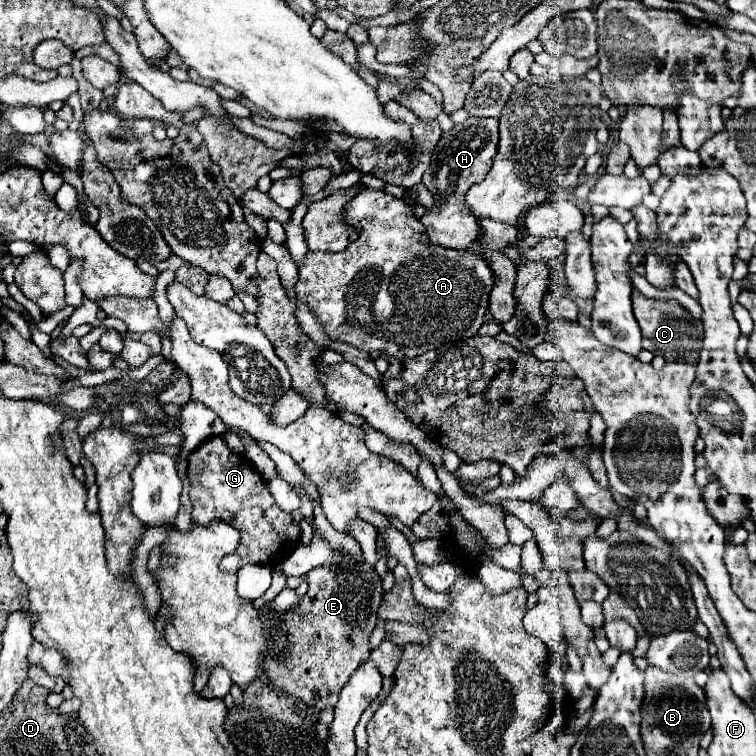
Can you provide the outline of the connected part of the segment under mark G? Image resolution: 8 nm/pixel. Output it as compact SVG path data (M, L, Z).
M209 437L189 455L187 477L191 483L189 497L193 503L193 521L207 525L213 519L223 519L241 533L241 543L237 547L239 565L265 565L281 557L285 561L299 545L299 523L295 523L291 513L277 507L267 489L267 481L257 473L255 465L245 455L233 453L223 437Z

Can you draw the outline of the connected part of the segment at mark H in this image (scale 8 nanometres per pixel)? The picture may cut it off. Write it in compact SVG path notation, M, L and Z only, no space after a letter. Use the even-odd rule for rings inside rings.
M469 117L465 123L453 125L453 129L443 133L443 137L439 139L431 157L431 165L423 173L423 183L435 199L435 207L421 217L421 223L425 225L431 243L449 249L467 249L471 241L475 241L479 223L471 215L465 195L471 185L481 183L487 177L491 169L491 159L497 153L497 143L499 119L481 117Z

